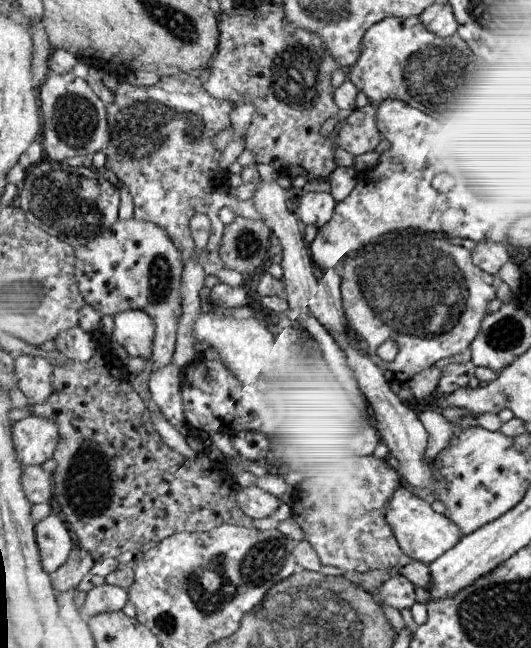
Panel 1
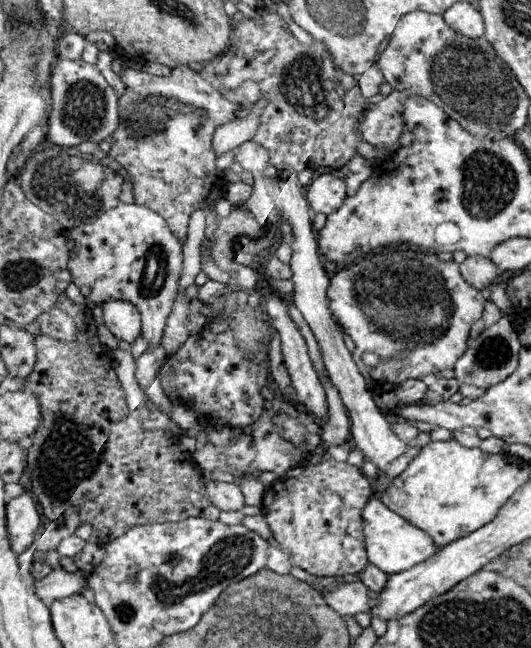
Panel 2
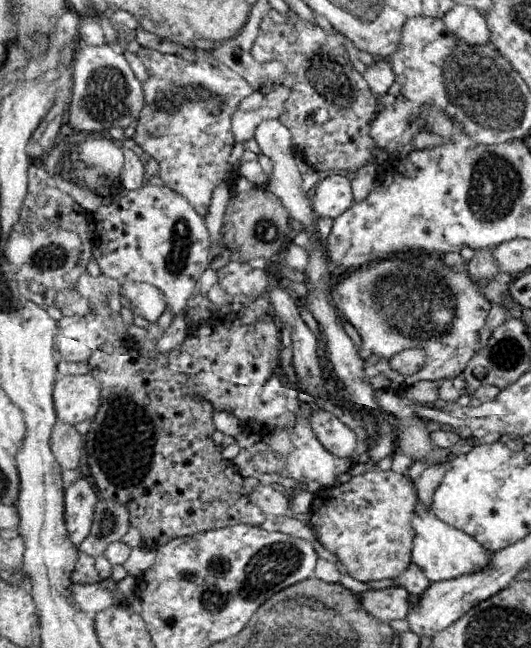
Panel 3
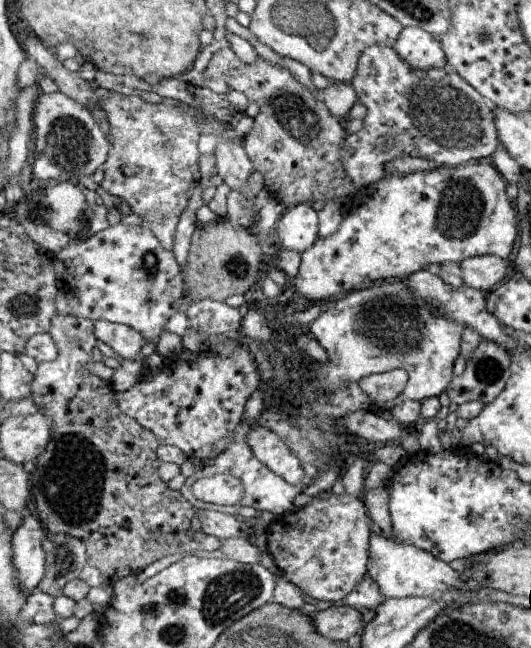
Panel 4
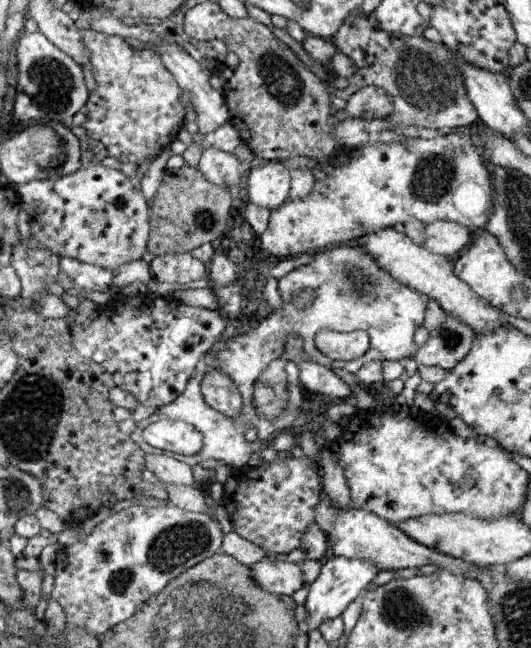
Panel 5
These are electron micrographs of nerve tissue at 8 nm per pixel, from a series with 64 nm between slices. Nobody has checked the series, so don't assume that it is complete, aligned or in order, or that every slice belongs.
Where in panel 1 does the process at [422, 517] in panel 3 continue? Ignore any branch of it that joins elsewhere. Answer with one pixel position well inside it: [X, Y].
[424, 535]

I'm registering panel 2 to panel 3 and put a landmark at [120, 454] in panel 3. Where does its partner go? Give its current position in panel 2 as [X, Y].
[63, 467]

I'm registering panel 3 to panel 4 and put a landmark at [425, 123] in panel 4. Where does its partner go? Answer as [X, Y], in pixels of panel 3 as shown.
[465, 103]

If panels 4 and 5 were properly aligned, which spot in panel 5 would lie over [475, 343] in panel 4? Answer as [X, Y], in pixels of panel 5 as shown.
[438, 308]

